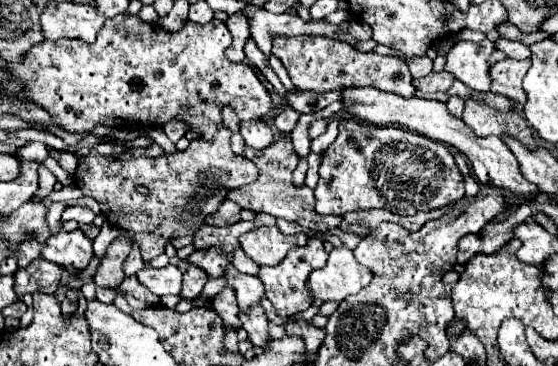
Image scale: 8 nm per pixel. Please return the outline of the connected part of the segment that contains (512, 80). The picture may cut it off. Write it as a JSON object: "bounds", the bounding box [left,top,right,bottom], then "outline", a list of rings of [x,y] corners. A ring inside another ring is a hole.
{"bounds":[489,59,531,103],"outline":[[[505,59],[489,67],[489,77],[491,77],[491,93],[505,95],[517,103],[525,103],[527,95],[521,85],[525,73],[529,71],[531,63],[529,59],[525,61],[515,61],[515,59]]]}

